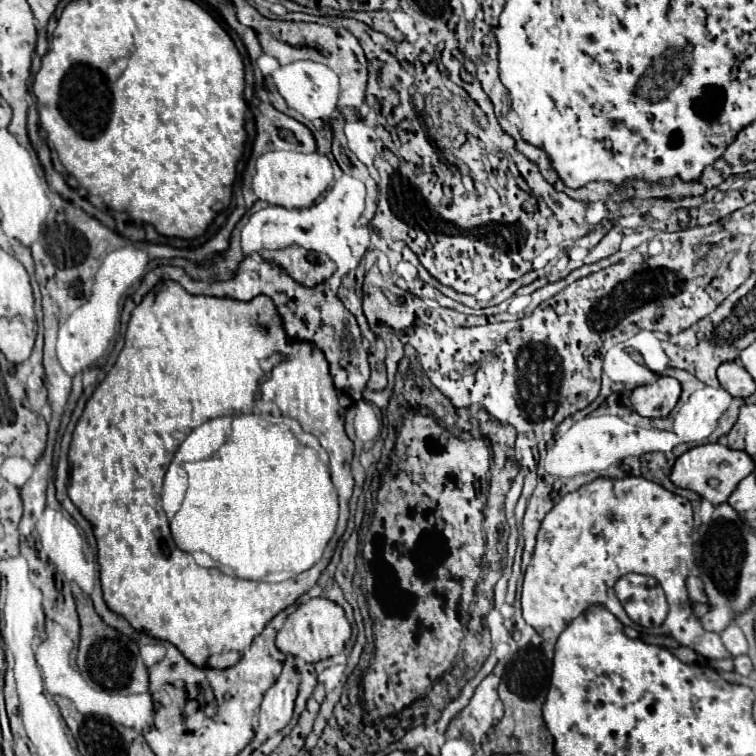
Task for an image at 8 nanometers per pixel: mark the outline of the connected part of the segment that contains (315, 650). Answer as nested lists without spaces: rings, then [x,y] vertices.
[[[308,599],[308,603],[302,603],[294,613],[288,615],[284,627],[276,635],[276,647],[282,653],[290,653],[308,663],[314,663],[338,655],[348,639],[350,623],[344,615],[344,609],[336,607],[336,603],[332,603],[330,599]]]

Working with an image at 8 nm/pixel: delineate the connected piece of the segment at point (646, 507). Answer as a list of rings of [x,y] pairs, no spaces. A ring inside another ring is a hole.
[[[598,477],[562,497],[544,517],[532,561],[524,573],[520,597],[524,621],[554,645],[572,619],[580,617],[590,605],[600,603],[620,623],[642,631],[622,609],[614,585],[626,573],[644,573],[662,585],[670,607],[666,621],[656,631],[674,637],[706,659],[728,657],[730,653],[724,649],[720,635],[704,631],[698,617],[694,617],[686,589],[694,523],[690,501],[644,477],[626,477],[622,487],[616,485]]]

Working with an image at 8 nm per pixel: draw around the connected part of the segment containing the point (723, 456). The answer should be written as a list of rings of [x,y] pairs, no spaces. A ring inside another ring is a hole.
[[[708,443],[708,445],[700,445],[700,447],[694,447],[694,449],[688,449],[684,455],[680,455],[672,467],[672,473],[670,473],[670,479],[676,487],[682,487],[682,489],[692,489],[696,491],[700,497],[708,499],[712,505],[720,505],[724,503],[732,491],[736,489],[736,485],[748,477],[750,473],[754,471],[754,463],[752,463],[752,457],[746,455],[744,451],[734,451],[726,445],[720,445],[720,443]],[[710,477],[716,477],[720,481],[720,485],[716,489],[708,487],[708,479]]]

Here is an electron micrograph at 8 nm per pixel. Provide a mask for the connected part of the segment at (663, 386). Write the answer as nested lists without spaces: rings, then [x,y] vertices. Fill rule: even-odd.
[[[660,377],[650,385],[636,387],[630,395],[634,411],[642,417],[668,417],[680,397],[680,383],[674,377]]]

